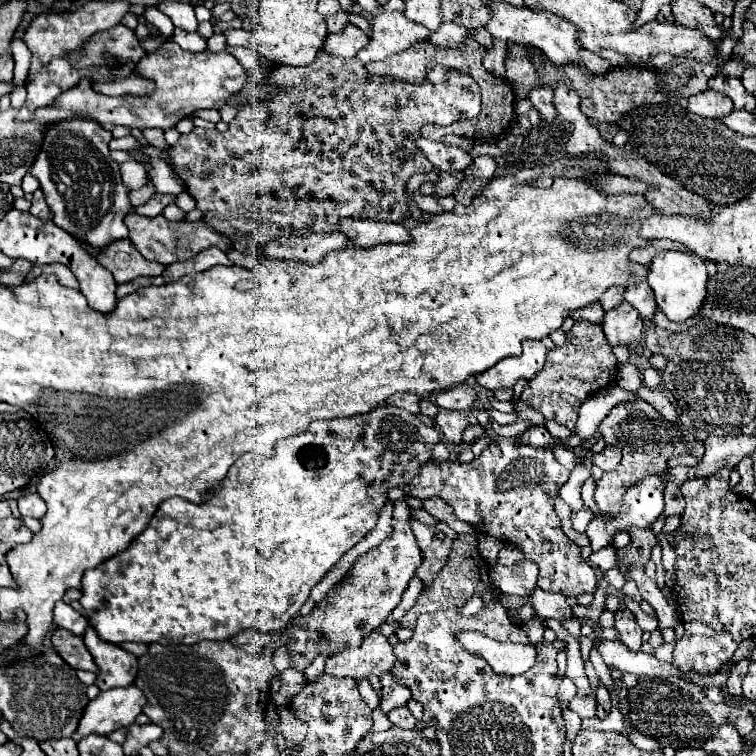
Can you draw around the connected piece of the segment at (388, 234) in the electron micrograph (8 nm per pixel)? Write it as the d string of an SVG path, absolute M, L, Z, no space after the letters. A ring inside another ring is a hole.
M345 218L339 220L337 230L349 236L351 244L357 248L371 248L373 244L385 242L405 242L409 240L407 228L395 222L373 222L373 220L355 220Z

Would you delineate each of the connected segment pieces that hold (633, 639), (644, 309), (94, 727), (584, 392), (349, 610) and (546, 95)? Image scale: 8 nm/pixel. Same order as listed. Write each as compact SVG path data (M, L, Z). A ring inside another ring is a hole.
M619 604L619 608L615 610L615 626L613 628L617 628L617 640L621 644L625 644L631 652L639 652L643 630L639 628L635 616L631 614L631 610L625 604Z
M629 280L629 284L625 286L625 300L637 308L637 312L643 318L653 318L653 312L657 308L657 302L653 300L653 290L649 288L649 284L645 280Z
M135 684L101 692L87 704L85 716L81 716L81 724L73 734L75 742L83 740L89 734L109 736L117 728L127 728L135 722L137 714L141 714L143 704L145 696Z
M575 322L573 328L567 332L565 346L555 346L547 352L545 368L541 368L541 372L537 372L537 376L533 376L533 380L529 380L523 390L523 402L545 414L547 420L565 424L573 432L581 402L615 382L615 372L617 360L603 336L601 326L589 322Z
M397 500L393 510L393 532L389 540L359 556L347 578L339 582L319 606L315 606L307 616L297 616L291 622L291 628L287 630L287 654L291 656L291 666L295 670L303 672L317 656L333 656L337 652L357 648L357 644L361 644L369 632L377 630L391 610L401 602L415 568L423 562L423 552L417 546L409 522L409 504L405 500Z
M533 88L533 92L529 92L529 100L543 118L553 120L557 116L555 106L553 106L553 90L551 88Z

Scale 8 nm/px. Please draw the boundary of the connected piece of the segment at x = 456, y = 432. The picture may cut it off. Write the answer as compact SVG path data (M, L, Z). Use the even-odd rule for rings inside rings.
M439 410L439 414L435 416L435 424L443 432L443 436L445 436L447 442L459 444L463 430L469 426L469 420L467 420L467 412Z

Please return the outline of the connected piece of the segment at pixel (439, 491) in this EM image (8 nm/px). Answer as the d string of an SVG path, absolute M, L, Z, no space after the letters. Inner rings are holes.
M495 436L493 442L473 462L467 462L467 464L451 462L451 460L425 462L419 470L419 476L415 476L409 484L403 486L403 492L411 498L439 496L453 506L459 520L469 522L471 526L475 526L477 532L503 540L505 544L519 546L525 558L539 566L537 588L545 592L557 592L563 596L579 596L583 592L595 594L595 588L597 588L595 570L585 560L581 560L581 548L565 536L565 532L561 530L561 520L557 518L553 510L553 502L567 480L569 480L569 470L555 460L551 448L547 446L537 448L537 446L523 444L517 438Z

